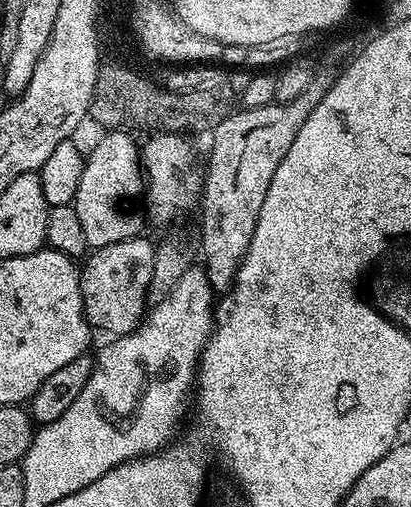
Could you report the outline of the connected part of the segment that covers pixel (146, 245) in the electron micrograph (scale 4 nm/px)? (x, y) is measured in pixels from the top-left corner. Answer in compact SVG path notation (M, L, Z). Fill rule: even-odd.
M138 235L92 250L84 258L79 269L81 298L85 319L94 330L102 329L113 337L125 337L141 324L147 313L149 284L155 271L156 254L155 245L144 235Z

